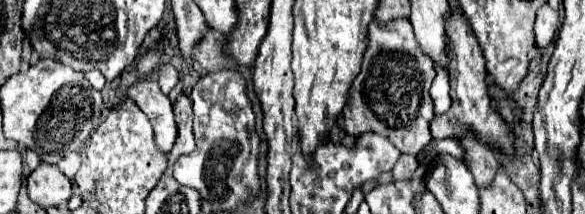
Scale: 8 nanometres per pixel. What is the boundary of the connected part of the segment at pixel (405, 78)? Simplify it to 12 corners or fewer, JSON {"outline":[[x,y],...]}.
{"outline":[[408,19],[372,21],[344,133],[430,141],[434,63]]}

